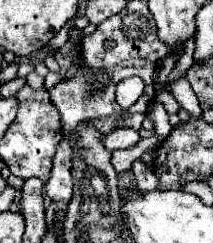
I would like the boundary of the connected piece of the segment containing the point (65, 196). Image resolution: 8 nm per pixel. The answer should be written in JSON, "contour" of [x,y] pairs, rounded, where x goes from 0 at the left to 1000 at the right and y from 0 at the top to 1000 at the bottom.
{"contour":[[[291,580],[254,638],[254,687],[235,737],[207,753],[207,794],[244,827],[329,827],[338,819],[333,716],[338,613]]]}

